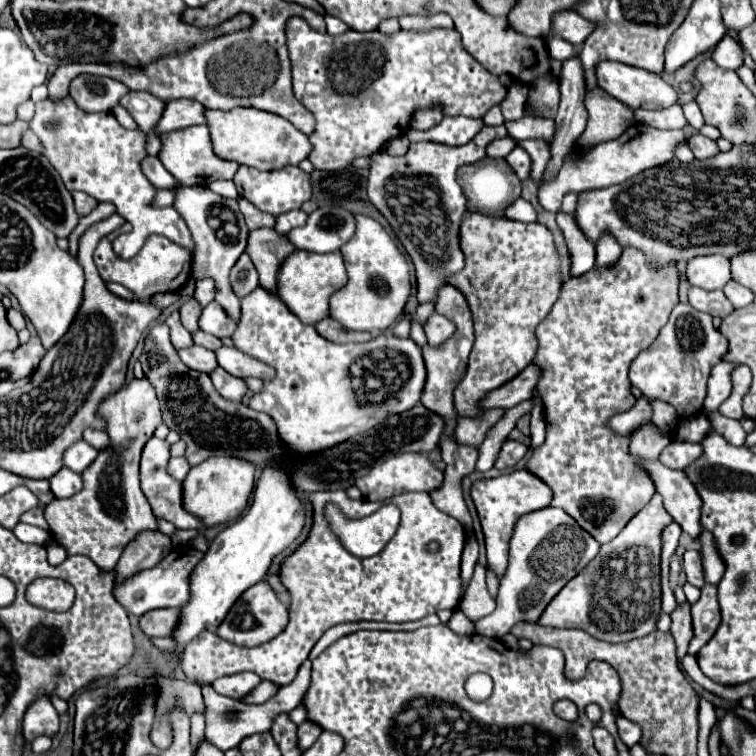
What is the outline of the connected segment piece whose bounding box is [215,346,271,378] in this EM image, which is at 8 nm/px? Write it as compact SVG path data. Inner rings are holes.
M223 346L223 348L215 350L215 356L217 356L219 366L237 378L245 378L245 376L263 378L263 372L267 372L267 376L271 376L271 368L263 368L263 364L259 364L257 360L251 360L251 356L243 356L235 348Z

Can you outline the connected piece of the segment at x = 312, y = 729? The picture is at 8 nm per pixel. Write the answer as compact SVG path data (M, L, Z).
M303 722L297 730L297 742L299 742L299 748L305 750L309 748L321 734L321 728L315 726L315 724L309 724L309 722Z

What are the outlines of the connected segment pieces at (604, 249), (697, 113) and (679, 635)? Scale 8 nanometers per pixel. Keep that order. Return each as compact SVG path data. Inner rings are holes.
M603 236L603 240L599 240L595 268L611 268L611 266L615 266L619 262L621 252L623 250L619 248L619 244L615 244L615 240L611 240L611 236Z
M695 100L683 104L683 112L685 112L687 122L689 122L695 130L699 130L699 128L705 124L705 122L703 122L703 114L701 114L701 110L699 110L699 104L697 104Z
M683 602L671 612L671 632L677 644L677 660L681 662L683 656L687 654L687 644L691 640L691 614L689 614L691 604Z

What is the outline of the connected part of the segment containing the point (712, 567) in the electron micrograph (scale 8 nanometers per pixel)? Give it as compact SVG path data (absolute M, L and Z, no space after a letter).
M703 530L699 534L701 544L701 558L703 558L703 572L705 572L705 582L707 584L717 584L725 572L725 564L719 556L719 552L715 552L715 542L711 540L711 534L707 530Z

